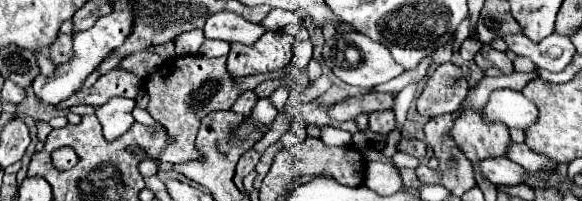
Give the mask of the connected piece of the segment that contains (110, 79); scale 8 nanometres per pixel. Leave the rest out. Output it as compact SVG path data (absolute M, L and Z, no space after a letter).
M113 69L107 75L101 75L91 89L77 91L75 95L71 95L63 103L59 103L57 109L69 109L73 105L101 107L103 103L107 103L111 97L117 97L117 95L135 97L141 87L143 87L143 81L137 75L133 75L125 69Z

